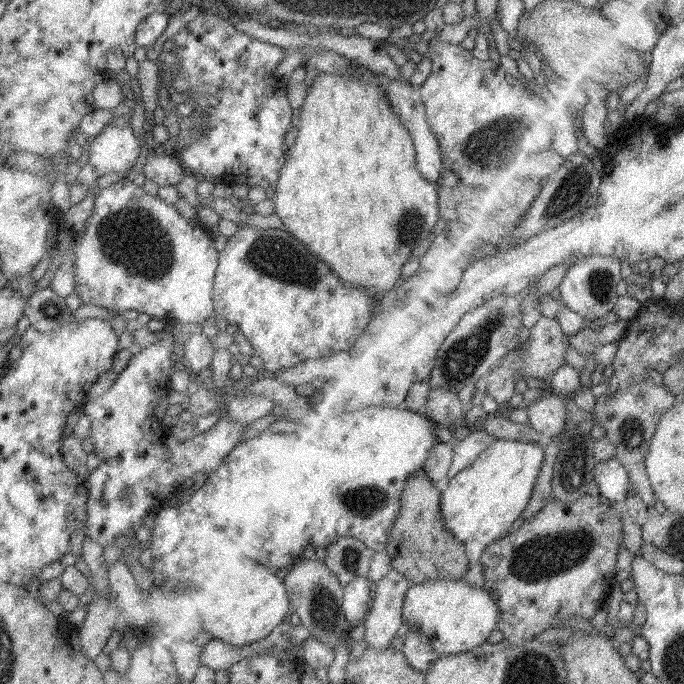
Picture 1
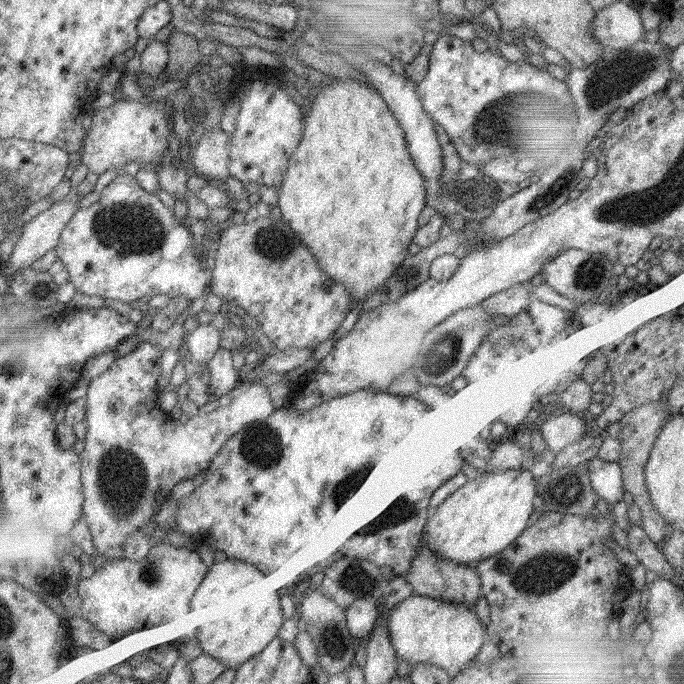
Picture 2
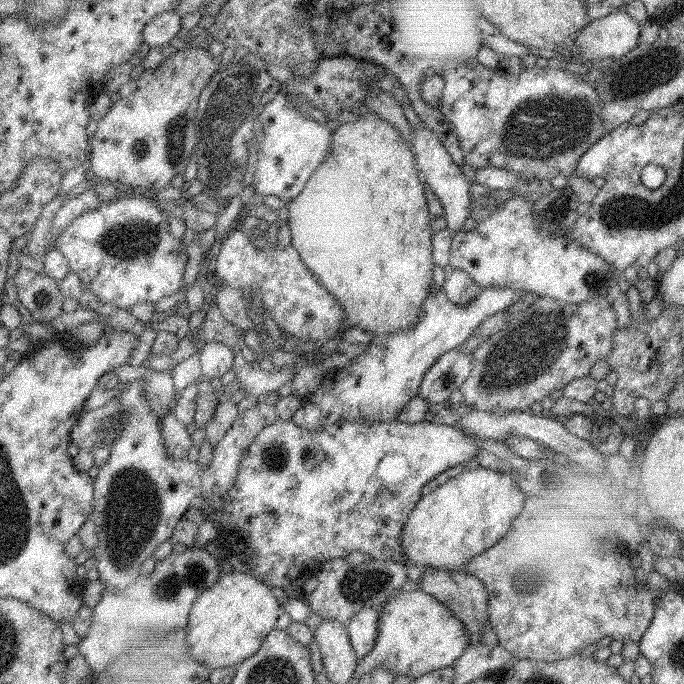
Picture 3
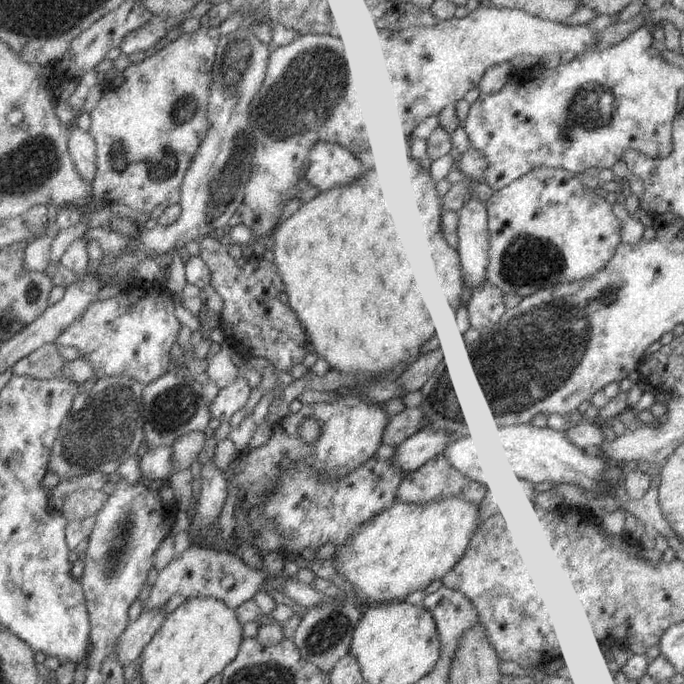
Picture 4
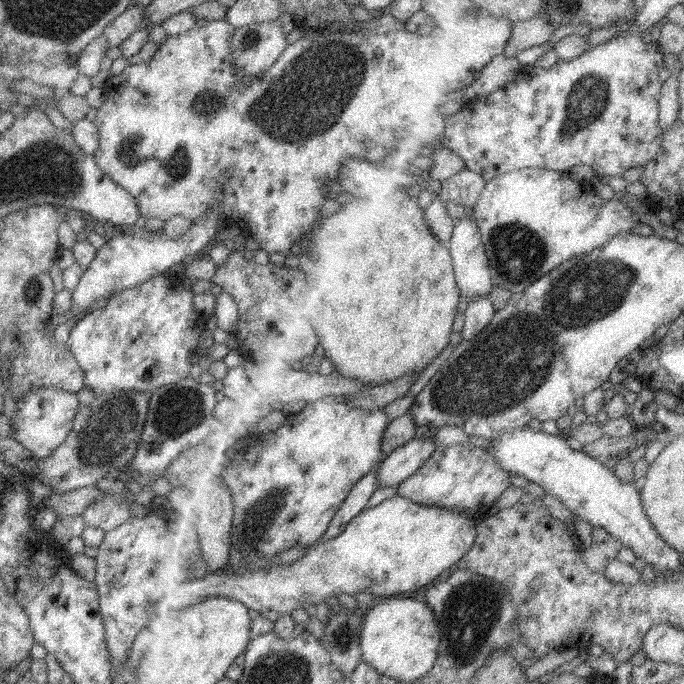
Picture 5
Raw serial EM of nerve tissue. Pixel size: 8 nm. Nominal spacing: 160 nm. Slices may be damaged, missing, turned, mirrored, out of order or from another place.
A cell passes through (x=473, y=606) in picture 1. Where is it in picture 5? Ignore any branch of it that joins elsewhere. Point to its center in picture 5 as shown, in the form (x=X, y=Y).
(x=399, y=638)

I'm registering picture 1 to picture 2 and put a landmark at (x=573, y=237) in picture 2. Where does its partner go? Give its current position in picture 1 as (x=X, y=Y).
(x=583, y=245)

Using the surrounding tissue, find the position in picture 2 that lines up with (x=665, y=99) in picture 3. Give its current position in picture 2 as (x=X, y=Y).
(x=659, y=90)

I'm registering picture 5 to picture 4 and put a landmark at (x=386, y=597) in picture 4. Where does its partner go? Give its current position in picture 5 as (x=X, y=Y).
(x=399, y=587)

